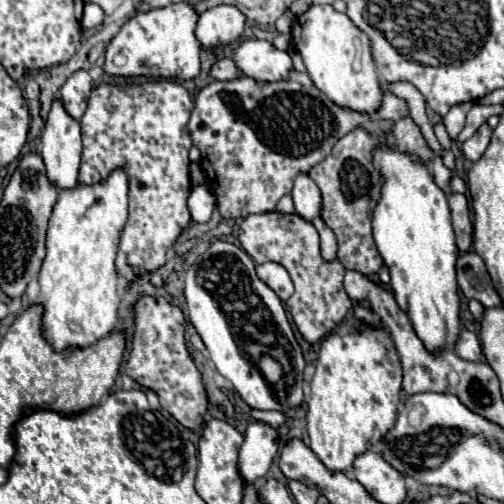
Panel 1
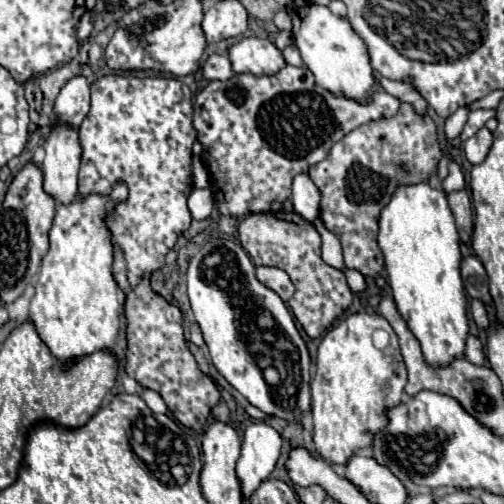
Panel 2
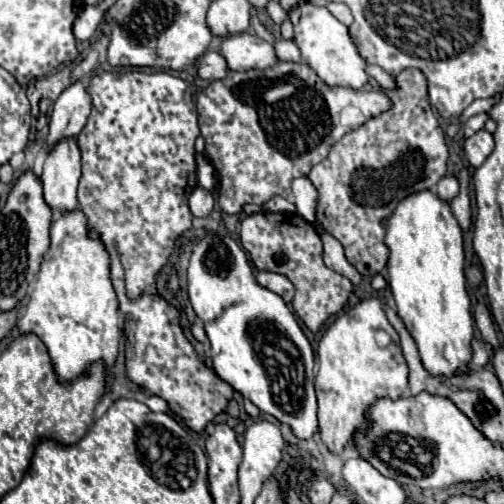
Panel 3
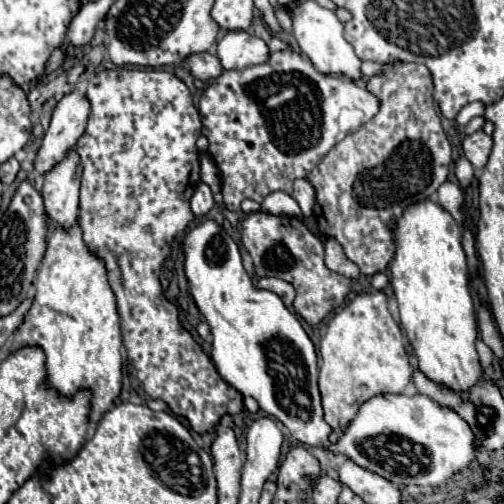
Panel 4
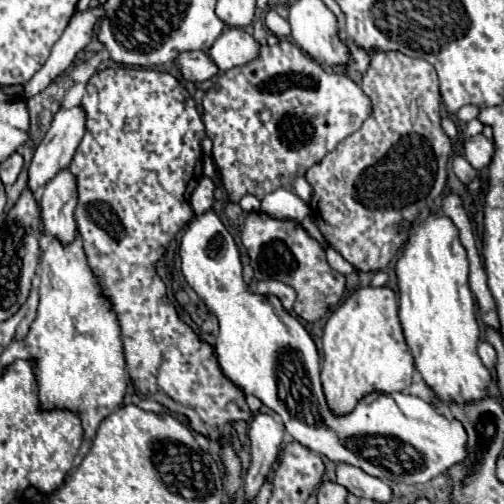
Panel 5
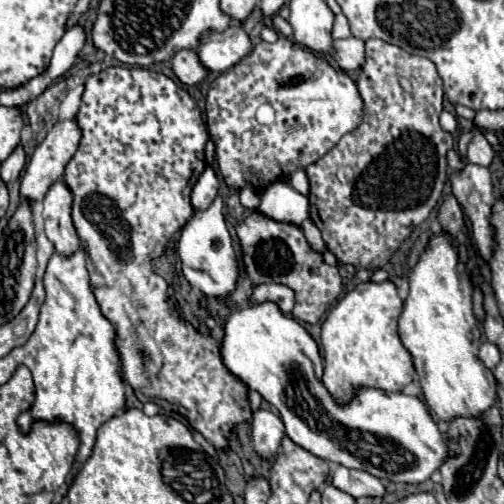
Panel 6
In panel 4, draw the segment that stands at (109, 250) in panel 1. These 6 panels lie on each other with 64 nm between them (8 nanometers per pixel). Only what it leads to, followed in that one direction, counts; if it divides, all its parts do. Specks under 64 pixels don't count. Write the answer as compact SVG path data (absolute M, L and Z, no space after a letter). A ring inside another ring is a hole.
M74 224L70 230L62 230L62 226L52 228L42 266L38 270L38 286L32 306L26 312L20 328L14 332L10 352L28 344L40 346L46 352L50 388L58 390L64 396L72 396L80 388L92 390L92 422L96 422L118 398L122 388L122 332L116 310L116 298L106 278L104 260L92 254L90 248L84 244L82 228L78 224Z

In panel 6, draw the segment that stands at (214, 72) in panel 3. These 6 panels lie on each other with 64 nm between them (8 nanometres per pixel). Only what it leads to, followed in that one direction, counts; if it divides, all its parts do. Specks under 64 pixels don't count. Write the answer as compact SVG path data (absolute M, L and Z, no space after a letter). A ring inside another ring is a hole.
M180 50L170 60L174 74L180 78L182 84L198 84L208 76L208 68L202 66L196 50Z

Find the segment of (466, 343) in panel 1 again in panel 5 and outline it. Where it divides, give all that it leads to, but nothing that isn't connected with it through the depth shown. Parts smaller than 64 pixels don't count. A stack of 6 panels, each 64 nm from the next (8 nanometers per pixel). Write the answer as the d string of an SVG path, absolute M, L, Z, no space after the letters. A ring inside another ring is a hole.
M480 342L478 344L478 356L482 358L482 364L492 370L496 366L496 350L488 344L488 342Z

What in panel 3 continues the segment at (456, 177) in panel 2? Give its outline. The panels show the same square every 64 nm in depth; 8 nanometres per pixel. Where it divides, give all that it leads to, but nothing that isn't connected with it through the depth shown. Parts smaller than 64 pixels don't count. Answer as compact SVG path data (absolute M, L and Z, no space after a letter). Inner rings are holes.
M444 176L440 182L438 182L438 196L442 200L452 200L456 194L458 194L458 188L460 188L460 182L458 182L458 176Z

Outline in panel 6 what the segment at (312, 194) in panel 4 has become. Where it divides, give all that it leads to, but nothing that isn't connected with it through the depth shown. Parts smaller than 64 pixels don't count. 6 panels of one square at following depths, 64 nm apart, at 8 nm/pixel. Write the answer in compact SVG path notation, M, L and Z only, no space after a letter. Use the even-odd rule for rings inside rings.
M296 170L290 178L290 184L292 188L296 188L300 194L308 196L308 178L306 178L306 172L304 170Z

